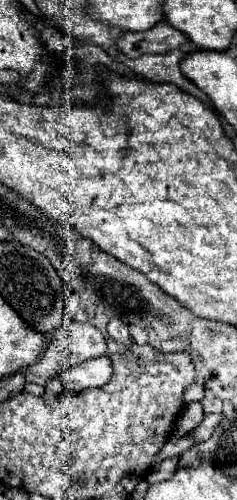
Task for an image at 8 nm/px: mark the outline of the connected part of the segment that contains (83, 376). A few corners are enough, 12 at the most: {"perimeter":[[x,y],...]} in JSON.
{"perimeter":[[108,357],[84,361],[62,373],[72,393],[112,379]]}

